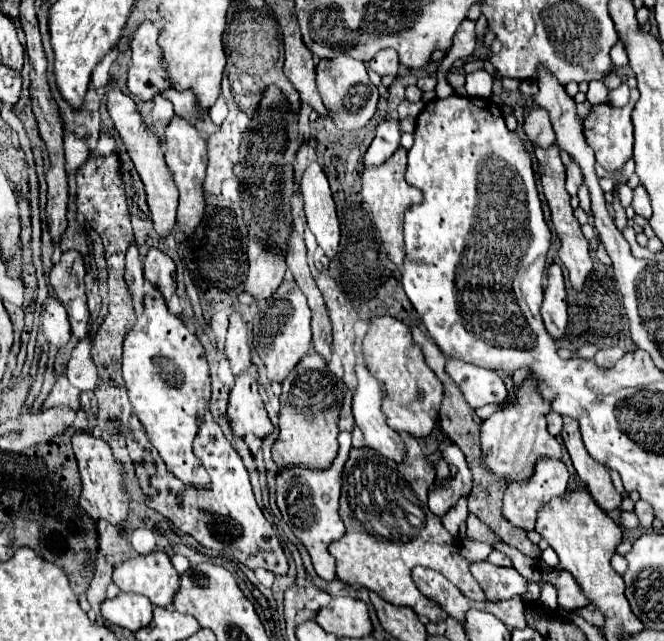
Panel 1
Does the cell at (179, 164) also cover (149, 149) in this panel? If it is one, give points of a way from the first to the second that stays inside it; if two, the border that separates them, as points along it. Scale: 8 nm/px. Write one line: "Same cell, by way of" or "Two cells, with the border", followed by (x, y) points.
Two cells, with the border (163, 139), (165, 160), (179, 191), (179, 205), (177, 208), (178, 229)

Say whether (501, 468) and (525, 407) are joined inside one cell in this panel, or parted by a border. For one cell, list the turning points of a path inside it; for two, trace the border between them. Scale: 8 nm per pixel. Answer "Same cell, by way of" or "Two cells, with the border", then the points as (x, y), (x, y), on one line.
Same cell, by way of (507, 468)

